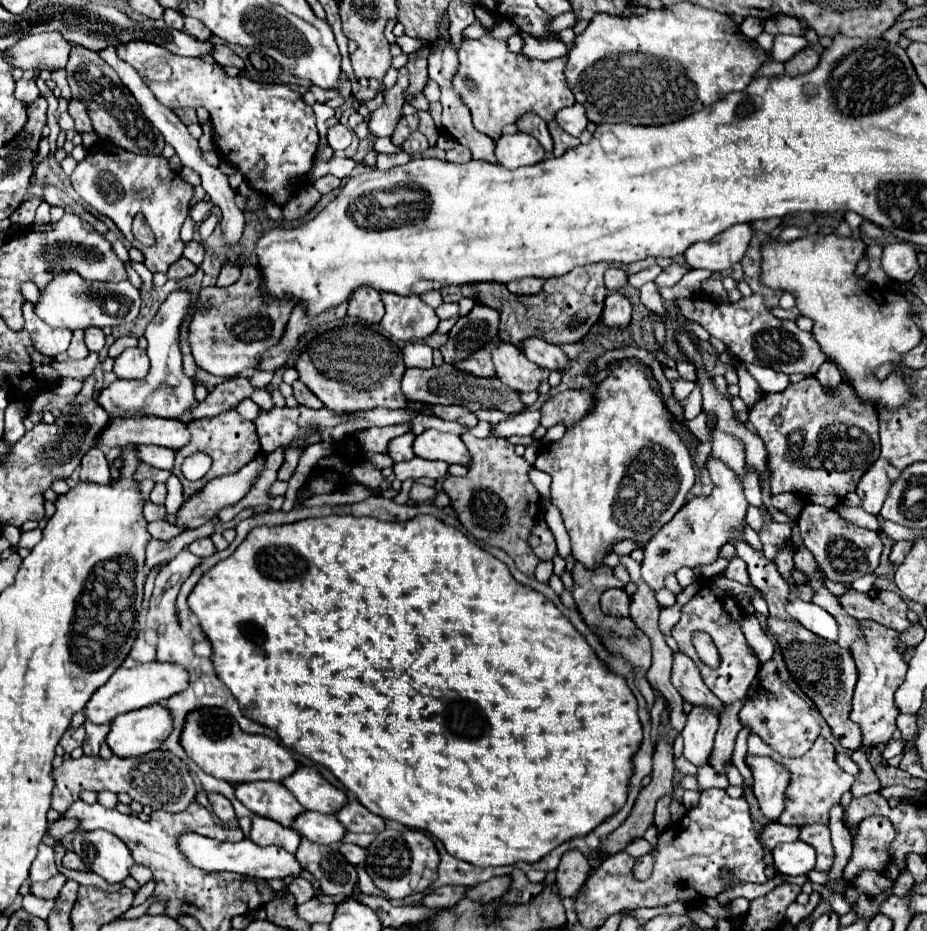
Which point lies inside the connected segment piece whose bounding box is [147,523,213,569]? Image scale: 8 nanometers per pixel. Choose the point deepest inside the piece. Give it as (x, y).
(158, 551)

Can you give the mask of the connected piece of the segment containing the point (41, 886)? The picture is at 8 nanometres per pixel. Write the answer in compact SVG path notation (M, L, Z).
M59 873L57 877L49 879L47 883L31 883L31 893L41 899L55 899L65 881L67 881L67 877L63 873Z

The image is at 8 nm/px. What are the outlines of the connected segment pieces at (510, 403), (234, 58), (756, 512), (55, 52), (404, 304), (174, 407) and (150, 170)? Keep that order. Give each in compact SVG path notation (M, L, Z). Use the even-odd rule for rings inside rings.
M443 363L441 367L431 367L427 371L407 369L401 379L401 389L407 401L421 401L421 403L431 403L431 405L463 405L471 411L501 409L505 413L519 413L523 409L519 395L513 389L503 387L499 379L477 379L447 363Z
M215 45L215 51L213 51L213 59L217 59L217 63L219 65L229 65L229 67L237 67L239 71L245 71L247 67L245 67L245 61L239 57L239 55L235 55L227 45Z
M749 505L749 509L747 509L747 523L755 531L763 531L763 515L761 515L761 509L759 507Z
M45 31L27 35L17 45L7 49L13 67L21 69L59 69L67 65L71 45L59 31Z
M381 293L381 299L385 303L381 327L393 337L401 341L419 341L435 333L439 317L435 315L435 309L419 299L419 295L401 297L393 293Z
M181 287L177 291L171 291L167 299L161 303L157 315L147 325L145 337L149 341L149 359L151 367L147 377L137 381L125 381L115 379L109 387L105 387L99 395L99 405L111 415L119 417L133 417L133 415L157 415L157 417L181 417L193 409L197 403L195 399L195 385L189 377L181 371L181 347L179 347L179 333L185 317L191 311L191 291L187 287Z
M97 141L93 147L89 147L87 157L75 167L71 175L71 185L85 203L109 217L123 231L133 247L143 251L145 265L153 273L167 273L169 265L181 257L185 243L179 237L179 229L189 213L193 187L185 183L179 173L173 173L169 169L167 159L139 157L113 145L111 141ZM135 213L143 213L155 233L155 243L151 247L141 245L131 233L131 217Z

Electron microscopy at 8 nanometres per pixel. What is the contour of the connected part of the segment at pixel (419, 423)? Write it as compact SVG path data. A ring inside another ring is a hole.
M417 415L413 421L411 421L411 433L419 435L427 429L439 429L439 431L451 431L455 435L461 435L463 433L463 427L459 423L451 423L451 421L443 421L435 415Z

